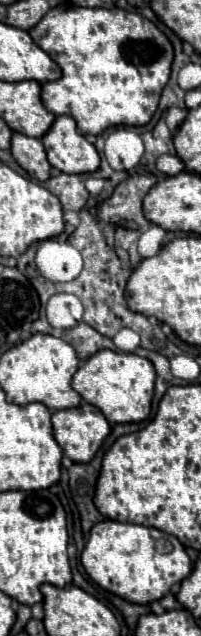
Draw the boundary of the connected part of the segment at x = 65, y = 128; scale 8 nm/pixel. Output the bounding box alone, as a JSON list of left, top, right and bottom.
[42,116,100,174]

